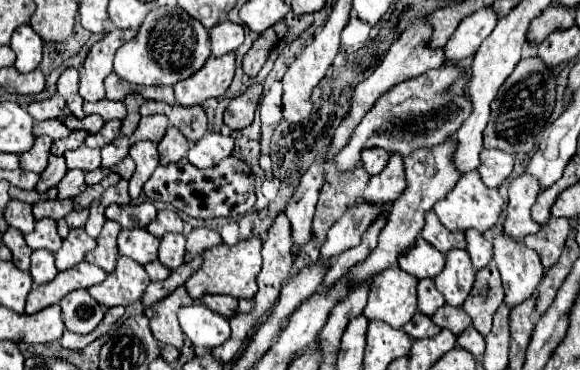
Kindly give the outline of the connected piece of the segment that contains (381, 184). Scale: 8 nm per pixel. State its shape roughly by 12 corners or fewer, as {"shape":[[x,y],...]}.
{"shape":[[390,154],[386,168],[370,176],[366,202],[396,200],[406,190],[404,162]]}

